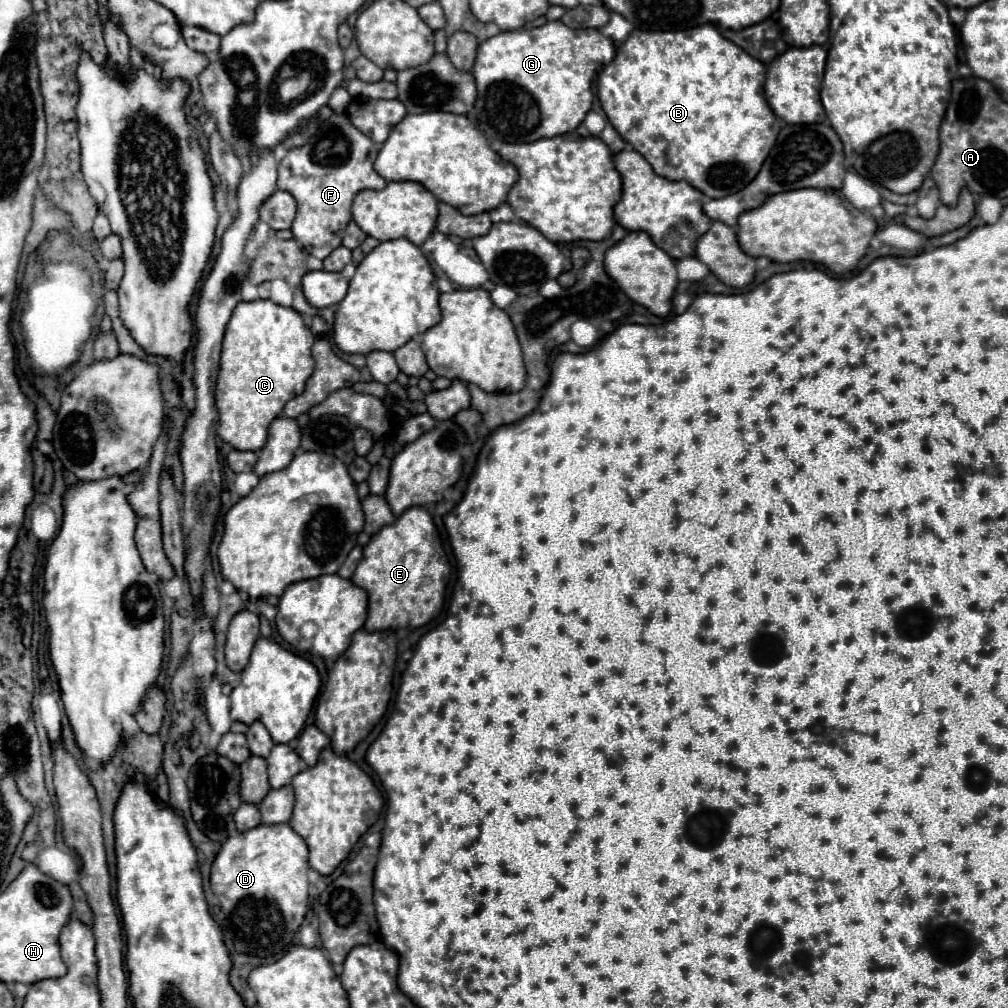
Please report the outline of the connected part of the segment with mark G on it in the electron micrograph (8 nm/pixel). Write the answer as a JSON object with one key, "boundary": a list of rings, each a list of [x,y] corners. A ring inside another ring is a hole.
{"boundary":[[[546,22],[540,28],[500,32],[480,44],[474,64],[474,80],[478,86],[476,112],[490,118],[494,138],[502,142],[536,142],[576,130],[590,112],[594,100],[592,82],[615,56],[615,47],[600,30],[572,30],[562,22]]]}

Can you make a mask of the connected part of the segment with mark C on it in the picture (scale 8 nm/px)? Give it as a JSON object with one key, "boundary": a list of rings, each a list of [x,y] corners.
{"boundary":[[[272,300],[240,302],[226,326],[222,342],[220,372],[216,380],[216,434],[236,450],[258,452],[268,434],[268,426],[280,416],[284,404],[304,392],[304,384],[314,370],[310,354],[314,336],[294,308],[284,308]]]}

